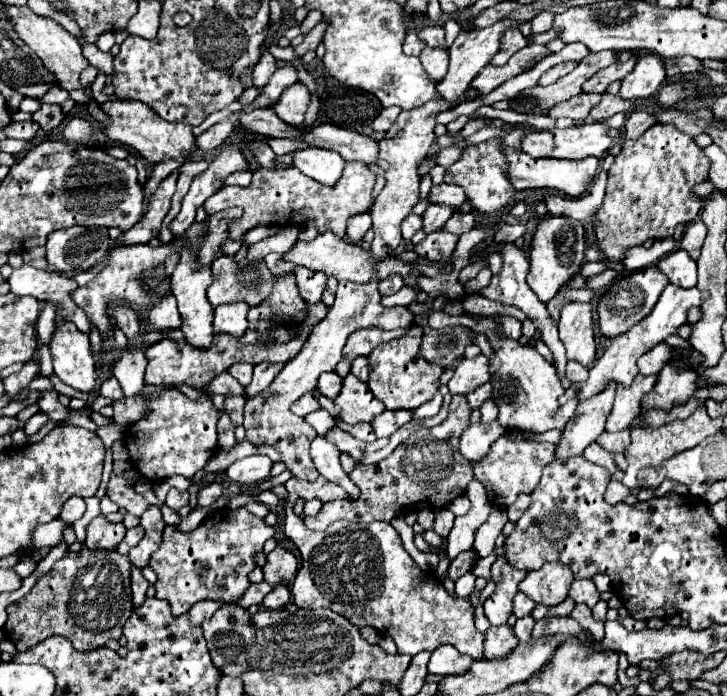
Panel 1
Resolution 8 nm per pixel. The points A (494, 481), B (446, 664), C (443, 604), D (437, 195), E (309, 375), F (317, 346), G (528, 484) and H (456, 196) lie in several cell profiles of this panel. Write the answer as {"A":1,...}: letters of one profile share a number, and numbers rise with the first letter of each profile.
{"A":1,"B":2,"C":3,"D":4,"E":5,"F":5,"G":1,"H":4}

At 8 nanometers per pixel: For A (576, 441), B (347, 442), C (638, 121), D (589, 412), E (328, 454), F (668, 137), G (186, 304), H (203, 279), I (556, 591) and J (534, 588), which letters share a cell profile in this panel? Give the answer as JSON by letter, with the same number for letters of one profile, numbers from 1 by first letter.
{"A":1,"B":2,"C":3,"D":1,"E":4,"F":5,"G":6,"H":6,"I":7,"J":7}

